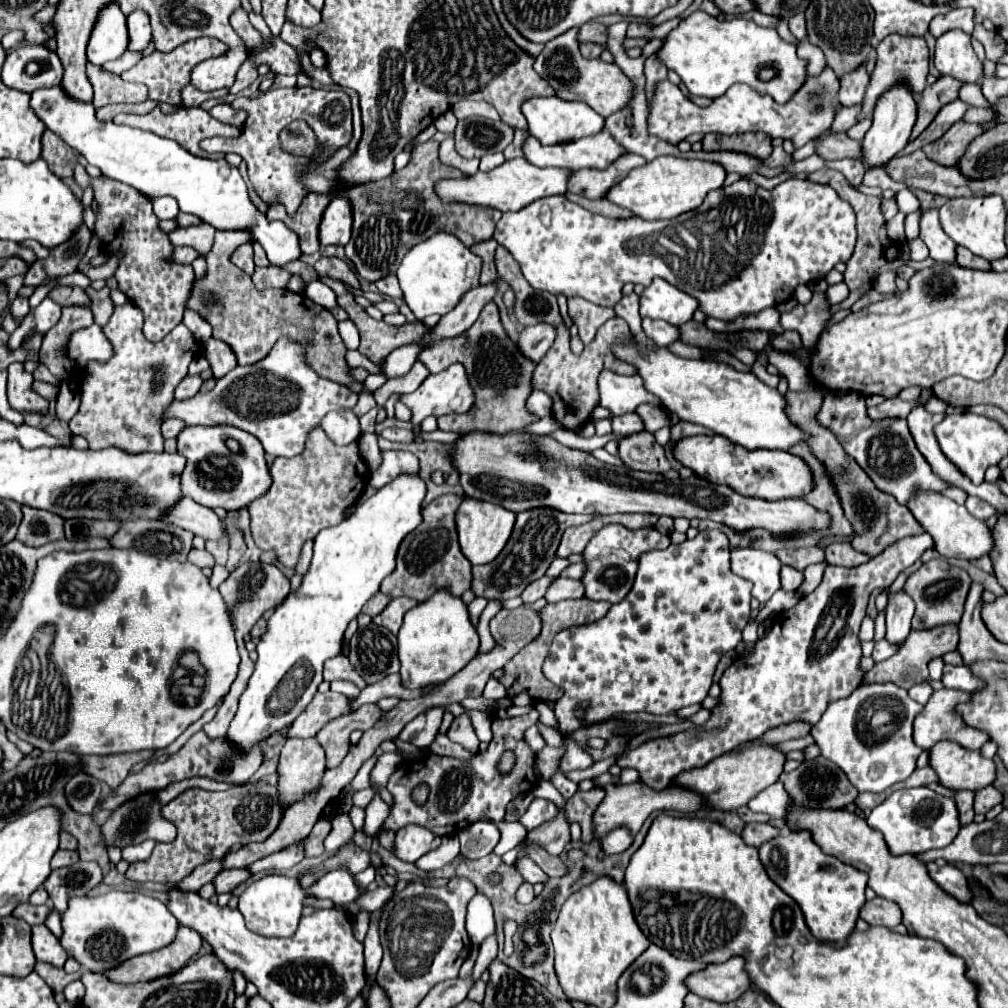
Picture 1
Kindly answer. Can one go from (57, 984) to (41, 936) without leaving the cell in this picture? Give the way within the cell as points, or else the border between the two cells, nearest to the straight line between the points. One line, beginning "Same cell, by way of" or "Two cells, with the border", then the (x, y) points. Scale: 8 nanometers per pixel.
Two cells, with the border (37, 961), (45, 962), (49, 965), (52, 965), (53, 967), (63, 969)

